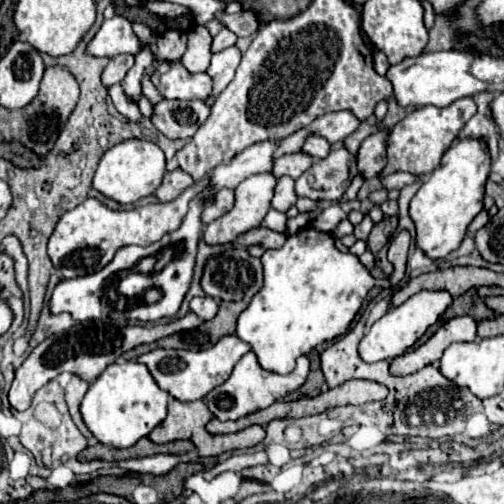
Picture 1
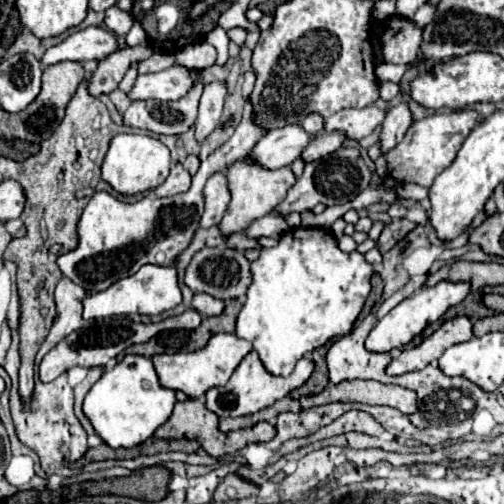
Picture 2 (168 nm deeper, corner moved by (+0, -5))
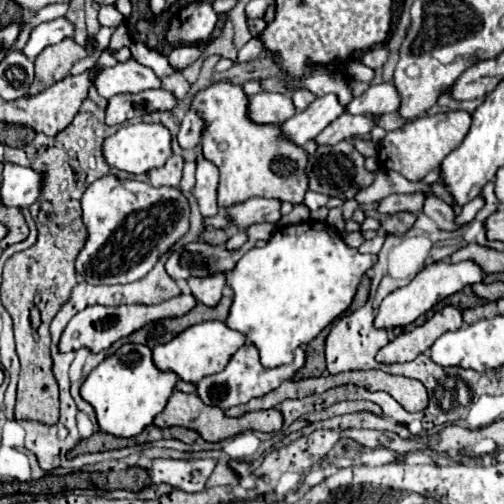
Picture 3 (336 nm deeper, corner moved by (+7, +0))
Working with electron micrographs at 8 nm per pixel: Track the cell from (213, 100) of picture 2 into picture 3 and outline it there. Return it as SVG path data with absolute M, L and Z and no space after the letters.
M188 111L186 117L182 119L180 131L176 135L176 141L182 149L192 149L200 143L202 137L202 129L204 129L204 121L196 111Z

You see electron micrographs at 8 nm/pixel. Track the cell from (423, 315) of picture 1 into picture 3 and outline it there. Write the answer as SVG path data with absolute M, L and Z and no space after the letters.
M448 259L434 261L434 263L426 265L406 287L392 291L382 301L380 311L378 311L376 319L374 319L374 325L376 327L382 327L382 329L388 329L388 327L404 327L404 325L412 323L414 319L418 319L422 313L430 311L444 297L460 291L466 285L474 285L474 283L478 283L482 279L484 279L484 271L474 261L462 261L462 263L452 263Z

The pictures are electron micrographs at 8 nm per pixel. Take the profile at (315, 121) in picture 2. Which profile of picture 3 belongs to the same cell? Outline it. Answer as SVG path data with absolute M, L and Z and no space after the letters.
M296 89L292 93L292 101L296 105L296 111L304 111L314 99L316 99L316 95L312 91L308 91L308 89Z

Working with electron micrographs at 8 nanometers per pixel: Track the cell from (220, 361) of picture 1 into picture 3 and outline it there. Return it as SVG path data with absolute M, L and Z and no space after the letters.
M204 321L178 333L172 341L154 347L154 365L162 371L174 371L180 379L198 383L206 375L220 373L230 357L246 343L246 337L234 329L228 329L222 321Z

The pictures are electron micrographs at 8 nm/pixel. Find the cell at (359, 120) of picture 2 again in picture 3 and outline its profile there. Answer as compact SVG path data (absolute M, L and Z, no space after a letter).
M372 83L360 97L354 97L346 111L352 115L364 113L392 113L400 107L400 93L396 93L394 83Z

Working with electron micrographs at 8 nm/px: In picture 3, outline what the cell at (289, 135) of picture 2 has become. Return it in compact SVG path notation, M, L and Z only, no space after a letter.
M334 93L322 95L322 97L316 97L314 103L308 105L308 109L304 109L302 113L296 113L292 119L284 121L282 131L296 145L304 145L306 141L310 141L318 133L322 133L344 111L346 111L346 107L340 105L340 101Z

